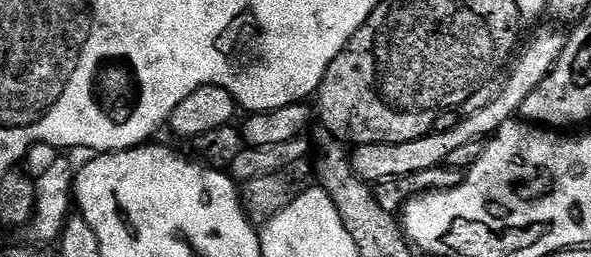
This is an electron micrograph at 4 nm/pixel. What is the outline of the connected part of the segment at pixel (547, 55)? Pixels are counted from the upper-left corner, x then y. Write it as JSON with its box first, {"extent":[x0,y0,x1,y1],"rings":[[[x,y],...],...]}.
{"extent":[349,29,568,184],"rings":[[[551,29],[555,30],[541,31],[528,44],[523,55],[522,52],[518,55],[519,60],[517,58],[510,67],[511,75],[503,78],[503,87],[497,95],[497,100],[492,100],[488,106],[481,108],[481,112],[468,114],[456,126],[436,129],[417,140],[405,140],[397,144],[374,142],[356,146],[349,154],[353,172],[362,182],[368,184],[378,184],[397,176],[413,176],[414,173],[429,172],[429,168],[437,168],[449,163],[449,155],[472,140],[483,142],[490,139],[491,135],[496,134],[506,122],[512,121],[519,114],[521,104],[525,104],[525,99],[533,92],[533,88],[537,88],[537,84],[541,84],[541,80],[545,80],[545,76],[549,76],[549,72],[557,64],[568,35],[559,31],[562,29]]]}

